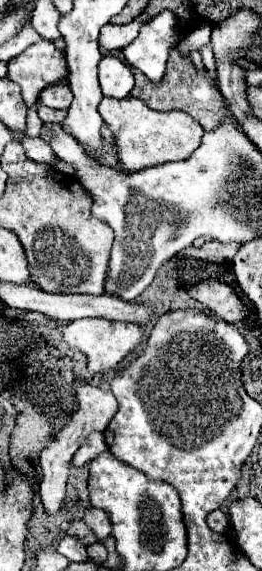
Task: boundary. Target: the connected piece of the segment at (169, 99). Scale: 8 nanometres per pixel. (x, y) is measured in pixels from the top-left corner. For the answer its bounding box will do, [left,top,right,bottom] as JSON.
[129,49,231,131]

